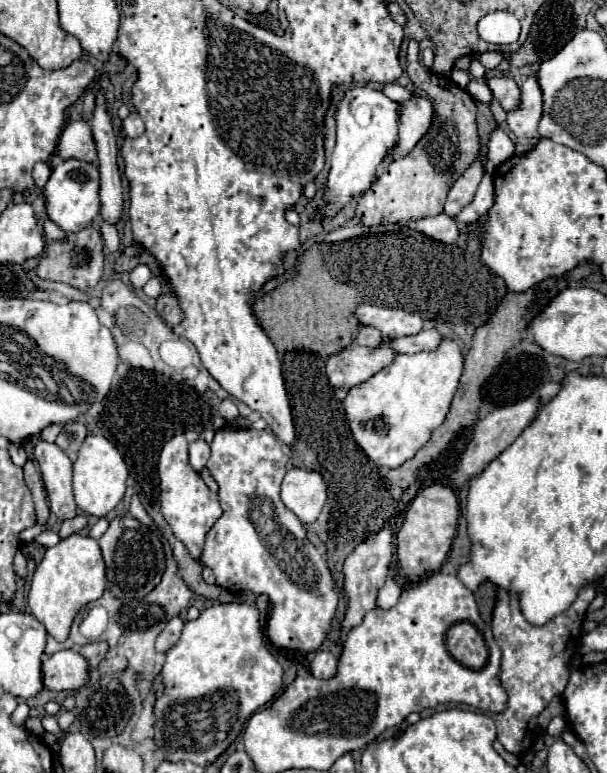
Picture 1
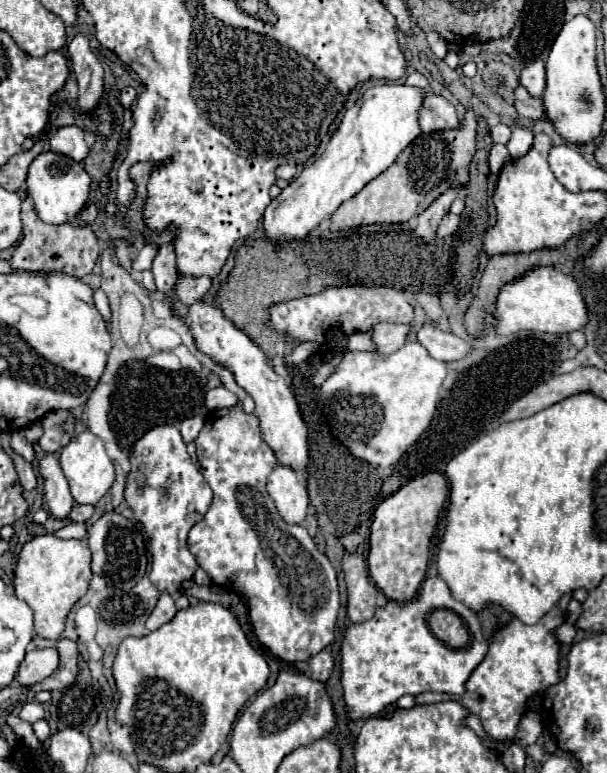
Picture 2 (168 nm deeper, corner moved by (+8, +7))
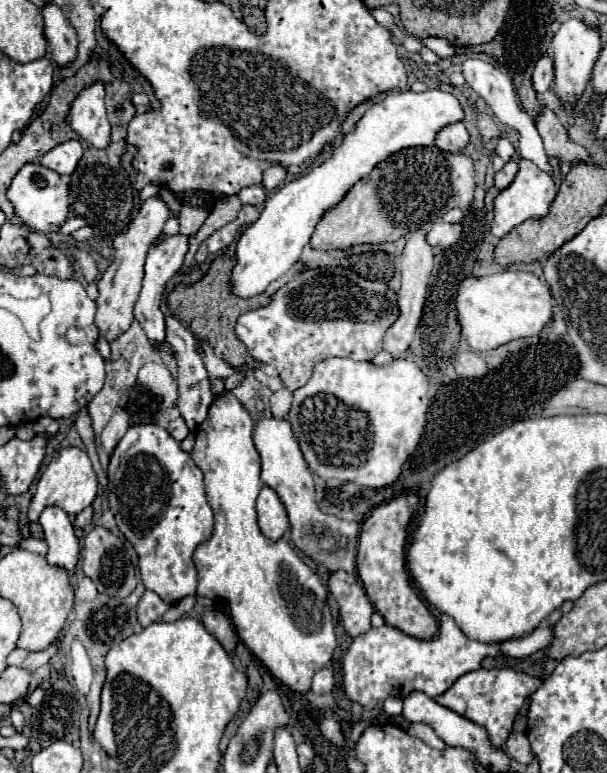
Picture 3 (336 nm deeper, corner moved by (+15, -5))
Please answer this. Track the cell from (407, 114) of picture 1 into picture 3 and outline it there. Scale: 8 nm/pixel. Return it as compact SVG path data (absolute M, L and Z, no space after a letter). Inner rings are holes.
M451 123L445 125L443 129L439 129L439 133L435 135L435 145L443 151L449 153L457 153L461 151L465 145L469 143L469 133L463 127L463 123Z

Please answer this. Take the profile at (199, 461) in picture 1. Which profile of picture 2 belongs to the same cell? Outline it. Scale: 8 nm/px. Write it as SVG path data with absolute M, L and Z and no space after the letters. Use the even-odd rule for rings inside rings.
M194 415L194 417L188 417L188 419L182 419L182 421L180 421L180 433L182 433L182 439L184 439L186 443L194 441L194 439L198 437L202 425L204 425L204 419L202 419L200 415Z

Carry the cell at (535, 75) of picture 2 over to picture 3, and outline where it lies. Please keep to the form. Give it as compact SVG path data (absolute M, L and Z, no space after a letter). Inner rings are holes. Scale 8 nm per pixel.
M545 55L537 61L531 83L537 93L545 93L551 87L551 81L553 81L553 61L551 61L551 57Z

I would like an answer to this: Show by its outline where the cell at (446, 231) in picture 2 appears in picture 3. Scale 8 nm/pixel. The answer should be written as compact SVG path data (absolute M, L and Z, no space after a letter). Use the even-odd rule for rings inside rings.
M437 221L431 227L431 231L427 235L427 241L433 247L449 247L459 239L459 235L461 235L461 225L449 225L449 223Z

